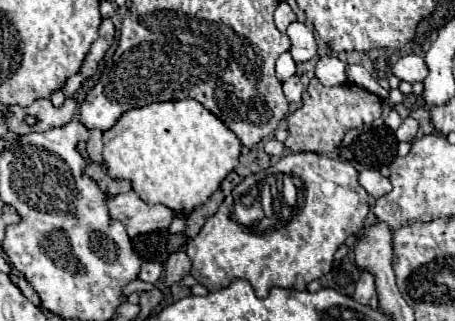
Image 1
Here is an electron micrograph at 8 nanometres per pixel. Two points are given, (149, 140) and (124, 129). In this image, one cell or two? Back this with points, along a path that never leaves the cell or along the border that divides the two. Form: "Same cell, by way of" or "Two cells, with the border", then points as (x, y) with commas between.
Same cell, by way of (127, 122)

